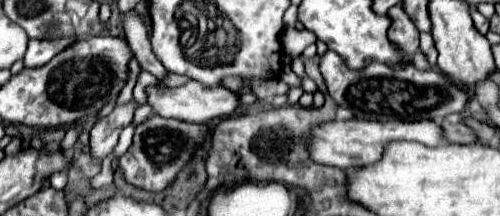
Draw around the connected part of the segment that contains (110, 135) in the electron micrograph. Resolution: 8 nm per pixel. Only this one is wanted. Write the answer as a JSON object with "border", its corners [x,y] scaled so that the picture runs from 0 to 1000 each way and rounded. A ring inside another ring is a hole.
{"border":[[[260,468],[248,495],[228,495],[228,514],[212,551],[200,551],[184,588],[184,606],[180,606],[180,708],[188,736],[204,745],[228,699],[240,606],[264,569],[268,505],[272,505],[268,468]]]}

